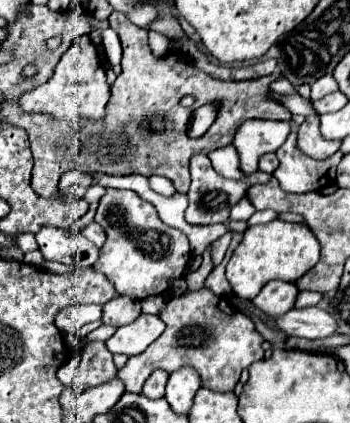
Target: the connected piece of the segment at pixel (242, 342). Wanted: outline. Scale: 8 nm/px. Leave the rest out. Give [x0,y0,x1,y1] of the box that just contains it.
[117,288,263,392]

